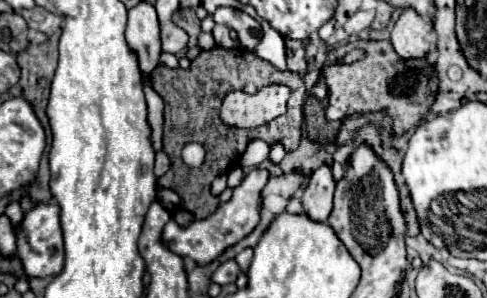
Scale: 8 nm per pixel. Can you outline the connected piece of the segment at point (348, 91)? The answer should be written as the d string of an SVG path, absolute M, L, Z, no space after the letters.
M354 39L346 45L334 47L328 51L328 61L334 63L336 59L344 57L352 49L364 49L366 59L356 61L352 65L328 65L324 67L324 81L328 85L328 99L330 105L326 109L328 119L344 121L350 115L364 115L384 111L394 119L392 131L396 137L404 135L410 127L420 125L428 115L438 93L438 77L434 65L422 59L402 59L396 55L390 41L374 41L374 39Z

